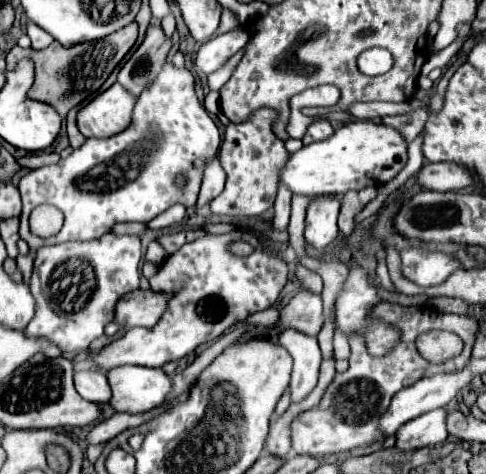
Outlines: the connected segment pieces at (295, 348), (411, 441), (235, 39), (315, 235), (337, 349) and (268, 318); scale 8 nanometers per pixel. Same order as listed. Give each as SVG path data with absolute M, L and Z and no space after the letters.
M288 329L278 337L278 343L290 353L290 357L294 361L292 377L290 377L290 385L288 385L292 403L304 401L318 381L318 367L322 361L318 341L316 341L316 337Z
M434 409L434 411L428 411L424 415L408 421L396 433L396 437L398 437L396 447L412 451L412 449L420 449L426 445L444 443L448 439L446 415L448 415L446 409Z
M242 27L216 35L214 39L200 45L196 53L196 67L206 75L218 71L232 55L236 55L246 45L246 41L248 41L248 33Z
M314 197L308 213L306 213L306 243L314 249L322 251L336 243L340 231L336 225L340 211L340 199L338 197Z
M334 333L334 361L342 361L350 357L350 345L344 335Z
M270 307L270 309L266 309L266 311L260 311L260 313L250 315L250 317L246 319L246 323L248 323L248 325L268 325L268 323L272 325L274 319L278 319L278 309L276 309L276 307Z

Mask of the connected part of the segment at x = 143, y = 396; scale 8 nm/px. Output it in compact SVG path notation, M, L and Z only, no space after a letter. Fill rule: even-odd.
M118 367L108 373L112 389L110 405L116 411L142 413L164 403L172 393L172 377L162 369Z

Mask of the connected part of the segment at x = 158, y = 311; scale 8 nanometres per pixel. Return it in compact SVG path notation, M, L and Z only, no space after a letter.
M136 289L126 293L118 301L118 313L116 321L120 327L154 327L158 319L162 319L162 313L166 311L166 305L170 301L170 295L166 293L154 293Z

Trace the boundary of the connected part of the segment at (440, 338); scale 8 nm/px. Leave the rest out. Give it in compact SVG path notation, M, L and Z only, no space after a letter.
M432 331L432 333L422 333L416 341L416 347L422 357L428 361L444 361L462 351L462 341L454 333L444 333L444 331Z

